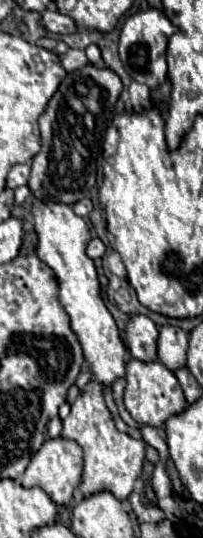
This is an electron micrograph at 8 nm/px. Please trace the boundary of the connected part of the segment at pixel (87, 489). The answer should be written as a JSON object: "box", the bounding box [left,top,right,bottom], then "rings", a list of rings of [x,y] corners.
{"box":[62,381,144,501],"rings":[[[90,381],[78,399],[72,405],[70,415],[62,421],[62,437],[76,441],[84,451],[84,475],[80,483],[80,491],[84,497],[94,493],[108,491],[118,501],[130,497],[136,481],[142,475],[144,465],[144,441],[132,439],[128,433],[120,433],[112,421],[112,415],[104,403],[102,387],[96,381]]]}

